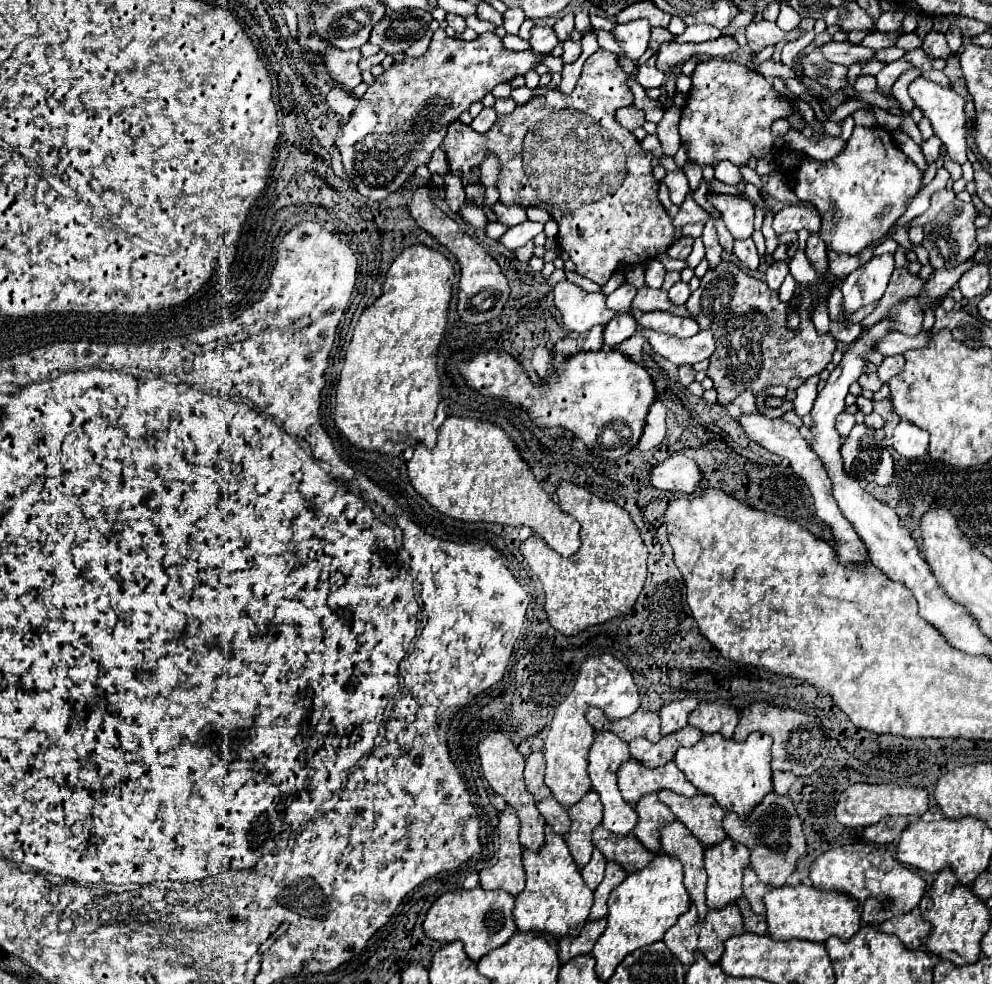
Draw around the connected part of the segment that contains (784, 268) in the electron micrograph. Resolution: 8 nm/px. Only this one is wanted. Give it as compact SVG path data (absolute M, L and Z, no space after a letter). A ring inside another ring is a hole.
M777 260L769 266L769 270L765 272L765 282L767 286L771 286L771 290L777 290L783 284L783 278L789 274L789 266L785 260Z

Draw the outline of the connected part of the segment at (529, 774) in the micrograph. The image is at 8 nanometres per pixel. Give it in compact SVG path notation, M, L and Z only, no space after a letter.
M543 752L529 754L527 760L525 760L525 784L527 784L527 790L531 790L531 794L535 796L537 802L551 794L551 790L547 790L547 786L543 782L543 774L545 774Z

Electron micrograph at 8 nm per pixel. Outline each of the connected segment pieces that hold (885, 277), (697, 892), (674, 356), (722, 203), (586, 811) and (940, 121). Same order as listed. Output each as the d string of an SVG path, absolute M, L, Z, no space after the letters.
M891 254L871 258L859 270L851 272L841 284L843 312L853 314L861 306L871 304L873 300L879 300L889 284L891 274L893 274L893 256Z
M679 820L661 826L659 836L661 836L661 850L681 860L685 872L685 888L697 906L699 920L703 920L707 914L705 904L707 874L703 866L703 846L699 846L699 840Z
M639 326L639 332L647 338L653 352L661 354L663 358L671 360L677 366L701 362L715 352L713 334L707 330L701 330L691 338L675 338L673 334L659 334L651 330L643 330L643 326Z
M707 194L706 198L721 212L725 226L733 234L733 238L745 240L753 234L753 202L731 194Z
M589 790L581 798L581 802L567 808L567 814L571 818L571 830L565 834L567 846L571 850L571 856L575 858L575 864L585 866L591 860L593 852L591 832L597 824L601 824L603 818L603 806L599 794L595 790Z
M919 76L917 80L911 82L911 88L909 88L909 94L911 98L915 100L915 106L919 106L923 110L923 116L927 116L931 120L931 126L935 130L935 134L941 138L941 142L947 146L947 154L953 162L957 164L965 164L967 162L967 136L969 136L969 122L967 122L967 116L963 112L963 98L949 90L949 88L943 88L923 76Z

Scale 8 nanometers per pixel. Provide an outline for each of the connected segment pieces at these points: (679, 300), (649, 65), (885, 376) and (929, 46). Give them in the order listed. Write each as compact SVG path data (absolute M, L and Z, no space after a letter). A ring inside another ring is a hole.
M677 282L677 284L673 284L673 288L669 290L669 298L671 298L671 302L675 302L675 304L685 304L685 300L689 298L689 294L691 294L691 288L689 288L689 284L685 284L685 282Z
M653 54L653 56L651 56L645 64L641 64L639 70L637 70L637 82L639 82L643 88L659 88L659 86L663 86L663 82L665 82L665 74L663 74L661 70L657 70L655 62L657 62L657 56Z
M889 356L889 358L885 358L883 364L879 366L877 376L881 378L881 382L889 382L891 376L903 372L903 366L905 366L905 358L903 358L903 356Z
M931 30L931 32L925 36L923 50L925 50L931 58L947 58L947 56L951 54L951 50L949 50L949 46L947 46L947 40L945 40L945 34L943 34L943 32L935 32L935 30Z

